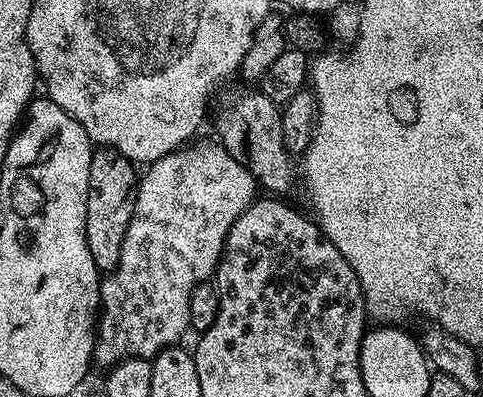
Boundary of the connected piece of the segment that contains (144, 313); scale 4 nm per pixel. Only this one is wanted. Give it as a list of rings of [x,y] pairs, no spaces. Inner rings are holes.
[[[189,143],[175,152],[166,154],[158,158],[153,164],[147,165],[139,177],[138,183],[134,189],[134,199],[131,201],[132,217],[130,226],[126,226],[126,238],[122,242],[122,258],[118,266],[110,273],[107,273],[100,281],[100,310],[98,313],[98,323],[96,325],[96,349],[92,352],[93,361],[97,365],[101,364],[104,370],[112,365],[143,356],[151,358],[161,352],[164,348],[170,348],[181,343],[180,340],[190,328],[190,298],[194,290],[200,284],[205,283],[215,273],[217,266],[220,265],[220,255],[224,252],[224,243],[230,234],[230,226],[238,222],[238,218],[247,210],[252,201],[257,199],[258,185],[256,179],[252,177],[252,172],[242,162],[238,162],[225,148],[220,147],[219,143],[196,144]]]

